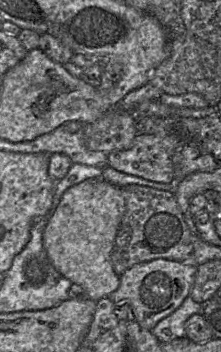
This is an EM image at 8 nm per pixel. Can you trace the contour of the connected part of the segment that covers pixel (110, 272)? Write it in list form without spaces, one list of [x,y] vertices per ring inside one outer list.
[[[102,177],[90,178],[63,193],[44,228],[43,245],[53,267],[71,283],[83,287],[93,301],[108,297],[119,287],[111,252],[124,213],[121,188]]]

